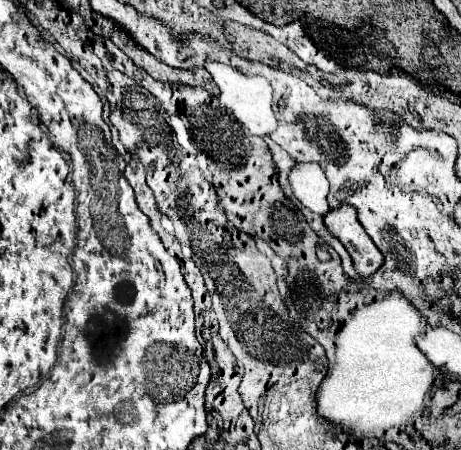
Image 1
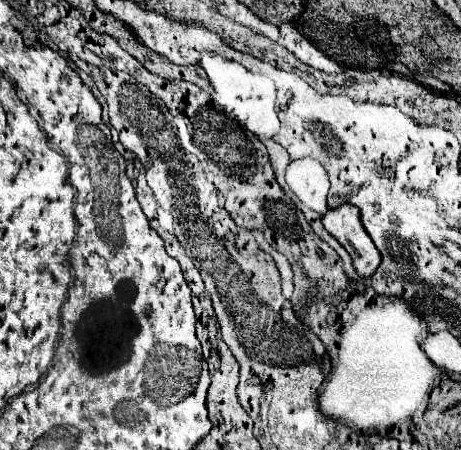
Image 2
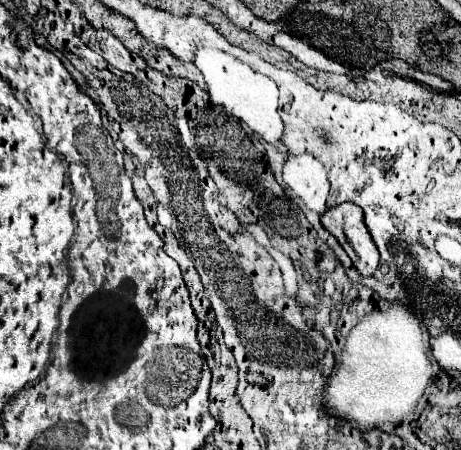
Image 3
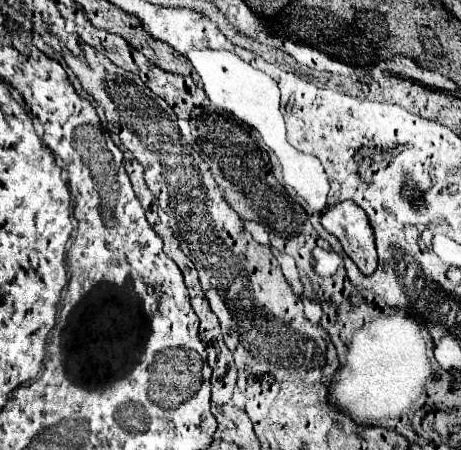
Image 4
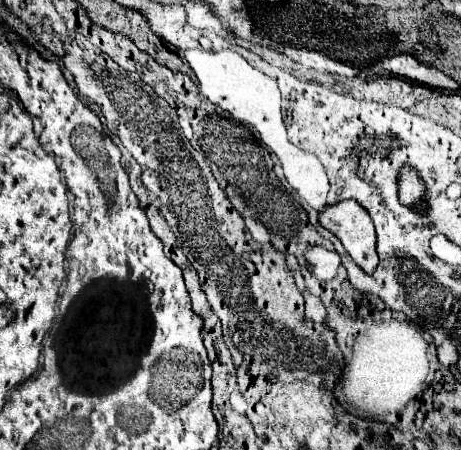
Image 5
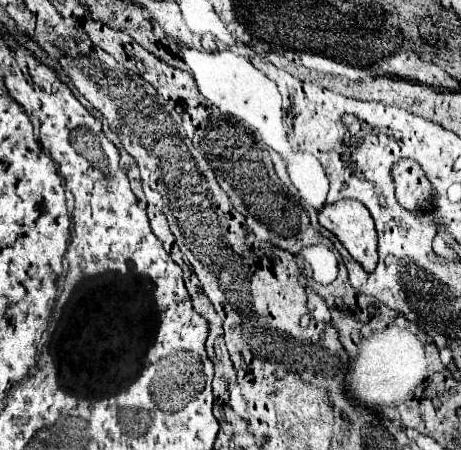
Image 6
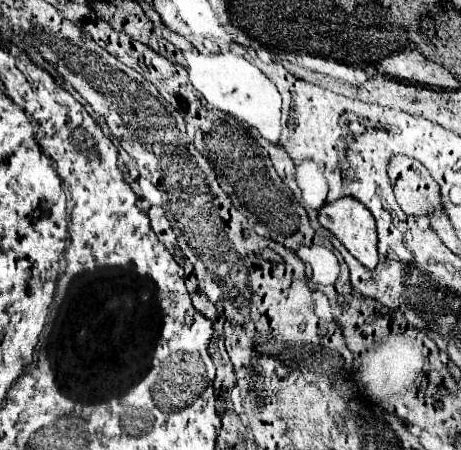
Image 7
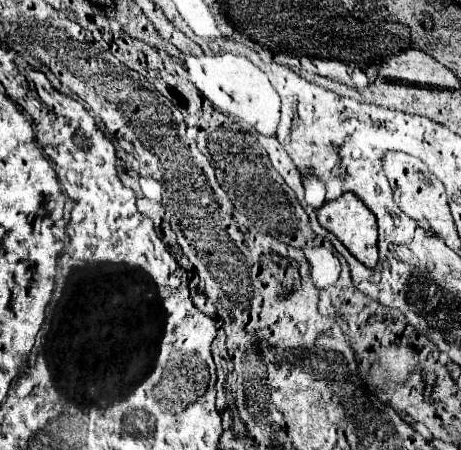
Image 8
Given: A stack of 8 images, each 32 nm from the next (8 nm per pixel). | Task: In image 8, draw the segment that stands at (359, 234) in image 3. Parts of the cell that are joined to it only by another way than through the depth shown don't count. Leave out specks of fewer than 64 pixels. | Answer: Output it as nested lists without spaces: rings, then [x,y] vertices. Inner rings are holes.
[[[346,192],[340,198],[332,202],[324,202],[322,208],[318,208],[318,222],[322,228],[330,230],[346,248],[348,252],[364,262],[368,268],[374,268],[378,264],[378,224],[376,216],[372,216],[372,210],[366,208],[362,200],[358,200],[356,194]]]

